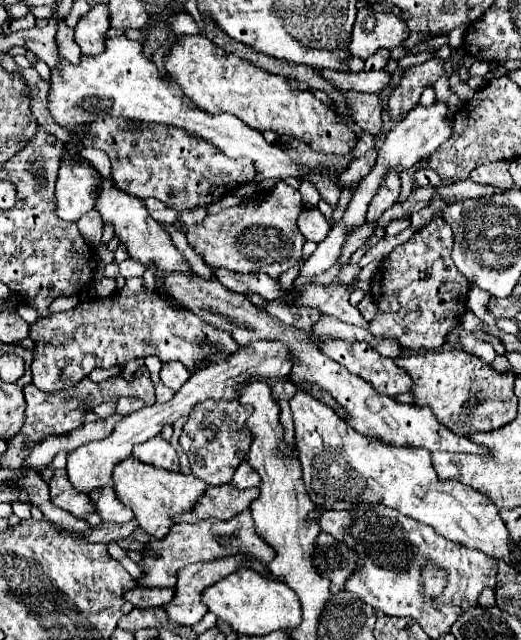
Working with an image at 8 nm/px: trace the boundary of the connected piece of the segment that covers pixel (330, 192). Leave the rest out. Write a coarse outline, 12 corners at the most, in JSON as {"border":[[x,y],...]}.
{"border":[[330,177],[308,179],[320,189],[322,199],[336,207],[340,189]]}

